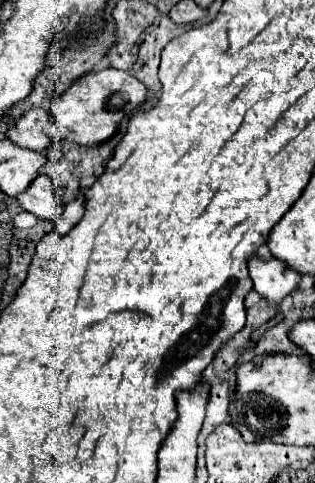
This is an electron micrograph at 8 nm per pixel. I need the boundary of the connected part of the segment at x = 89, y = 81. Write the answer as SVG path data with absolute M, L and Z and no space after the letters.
M106 68L78 78L64 94L60 94L50 108L50 118L58 128L58 138L82 146L94 146L114 136L116 126L126 114L138 110L146 98L146 86L128 72Z

